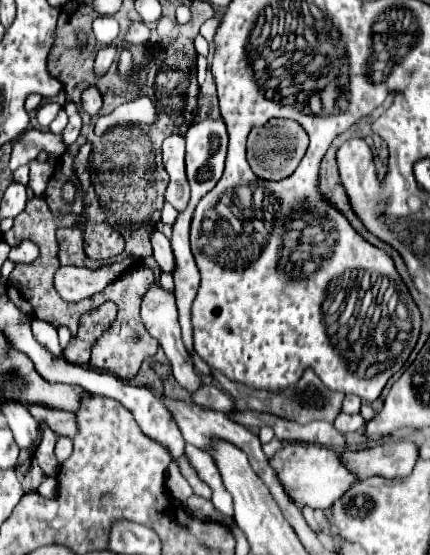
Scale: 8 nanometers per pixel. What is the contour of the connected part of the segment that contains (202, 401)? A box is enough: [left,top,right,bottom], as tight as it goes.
[190,385,236,413]

